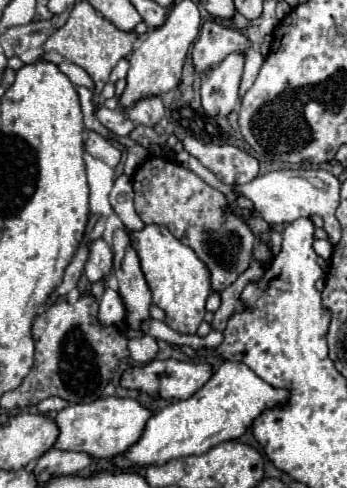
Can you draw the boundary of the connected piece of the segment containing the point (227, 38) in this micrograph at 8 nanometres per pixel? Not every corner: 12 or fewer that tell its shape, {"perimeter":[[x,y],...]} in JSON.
{"perimeter":[[216,19],[200,27],[192,45],[196,73],[208,73],[226,55],[246,51],[244,31]]}

